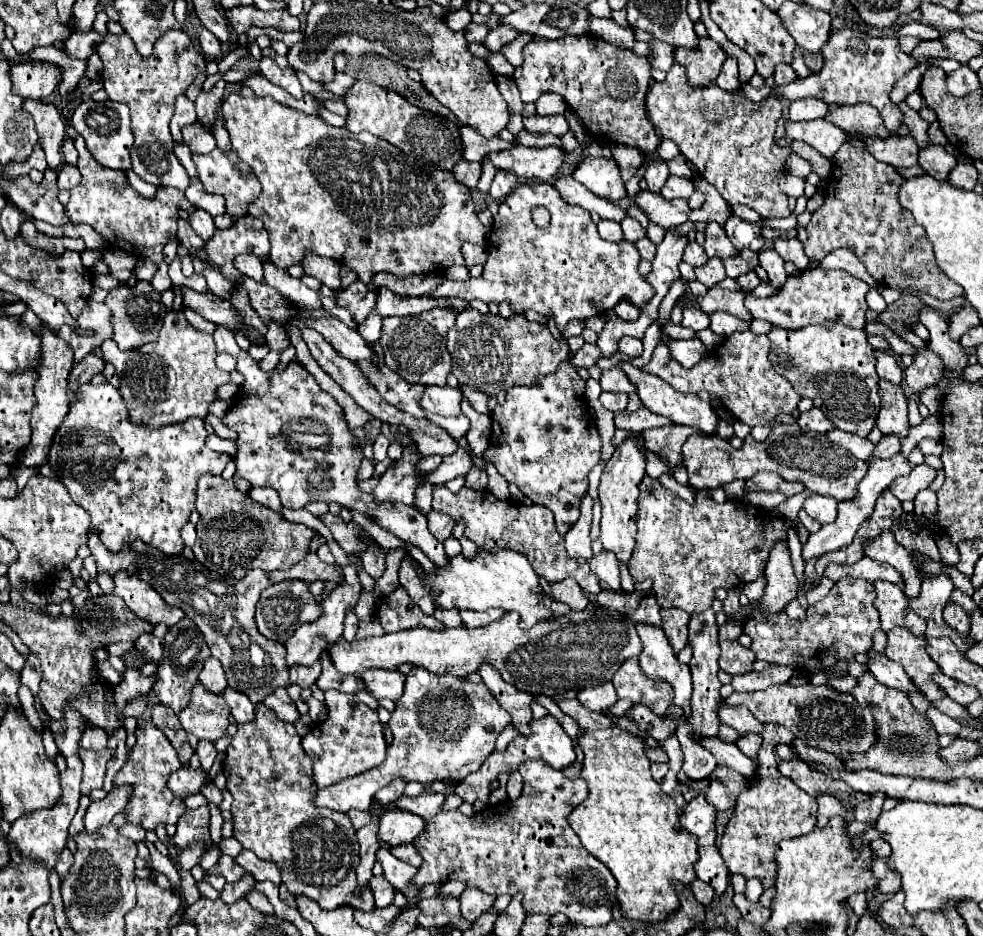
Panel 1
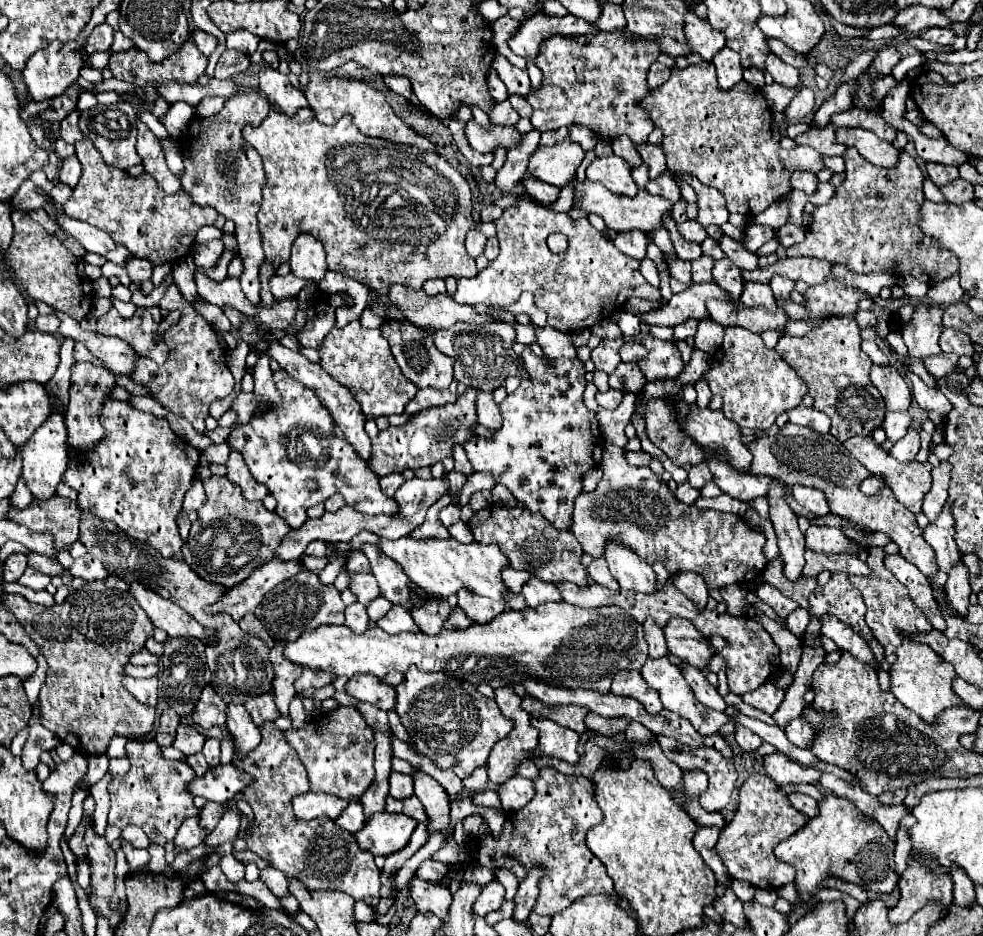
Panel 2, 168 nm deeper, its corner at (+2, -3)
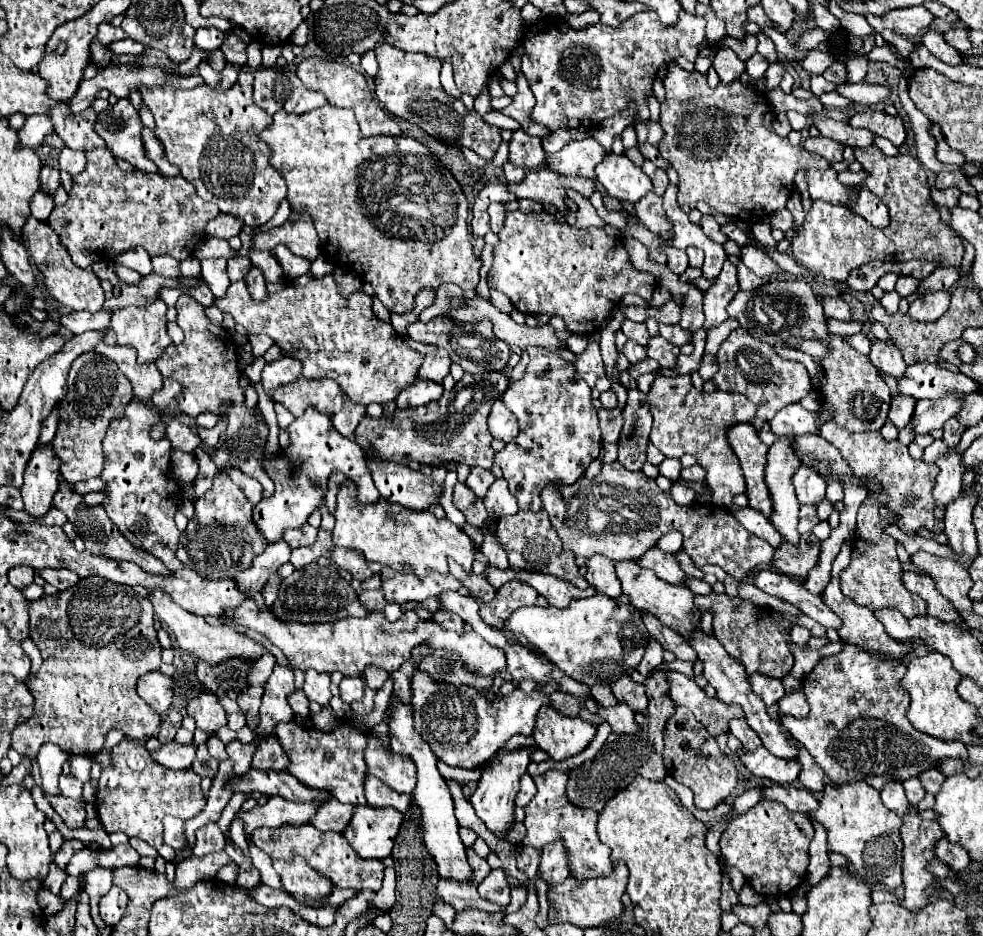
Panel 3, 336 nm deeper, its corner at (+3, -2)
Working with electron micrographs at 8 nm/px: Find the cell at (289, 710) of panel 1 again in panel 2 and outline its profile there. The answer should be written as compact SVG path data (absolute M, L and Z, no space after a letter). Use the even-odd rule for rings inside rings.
M262 693L262 695L256 695L252 697L246 705L246 711L250 713L252 721L260 727L264 721L276 721L280 715L278 715L278 709L274 705L274 697L272 693Z

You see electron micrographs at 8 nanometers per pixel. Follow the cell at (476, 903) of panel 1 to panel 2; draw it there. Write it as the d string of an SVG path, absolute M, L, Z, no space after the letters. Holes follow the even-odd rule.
M490 881L482 893L478 895L476 903L474 903L474 911L482 917L486 917L490 911L496 911L500 905L504 903L504 887L500 885L500 881Z

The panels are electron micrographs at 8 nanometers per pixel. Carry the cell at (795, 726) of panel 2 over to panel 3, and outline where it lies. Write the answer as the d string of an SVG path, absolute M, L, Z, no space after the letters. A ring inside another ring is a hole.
M795 692L791 696L783 696L779 700L779 714L781 716L793 716L793 718L803 718L809 712L809 704L805 700L803 692Z

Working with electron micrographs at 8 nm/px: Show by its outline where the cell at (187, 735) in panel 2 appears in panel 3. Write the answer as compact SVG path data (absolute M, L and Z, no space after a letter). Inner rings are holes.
M169 742L163 744L157 752L151 752L153 760L157 760L161 766L165 768L173 768L173 770L183 770L183 768L191 768L191 762L195 760L195 744L179 744L179 742Z

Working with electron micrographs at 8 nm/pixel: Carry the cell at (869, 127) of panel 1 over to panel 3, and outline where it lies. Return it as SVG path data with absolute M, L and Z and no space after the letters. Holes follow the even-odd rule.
M873 110L873 112L857 112L851 116L849 124L853 128L867 128L877 136L887 138L895 146L901 146L905 142L905 128L903 120L899 116L889 116L887 112Z

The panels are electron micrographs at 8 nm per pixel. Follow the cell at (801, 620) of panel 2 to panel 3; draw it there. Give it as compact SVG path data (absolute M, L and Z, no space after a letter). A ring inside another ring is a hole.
M793 626L791 628L791 638L797 646L805 646L805 642L811 638L811 632L805 626Z

